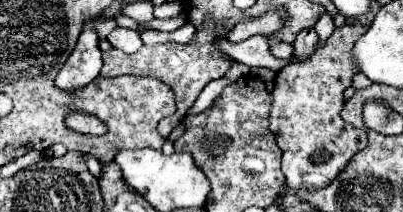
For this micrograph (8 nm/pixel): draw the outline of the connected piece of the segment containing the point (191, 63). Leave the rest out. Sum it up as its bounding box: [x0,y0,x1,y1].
[101,18,233,138]

